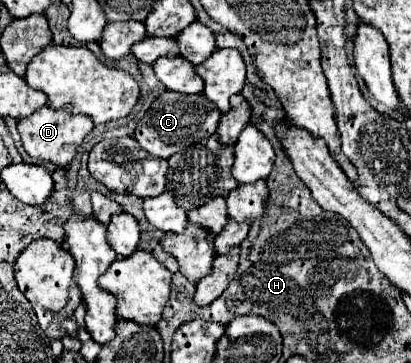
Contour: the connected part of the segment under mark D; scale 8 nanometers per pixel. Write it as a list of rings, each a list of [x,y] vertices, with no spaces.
[[[43,107],[43,109],[35,111],[33,115],[21,119],[17,129],[19,129],[23,147],[29,153],[29,157],[37,157],[43,161],[51,161],[59,167],[67,167],[73,161],[77,147],[81,145],[85,135],[91,133],[93,127],[95,125],[91,123],[91,119],[87,119],[87,115],[73,115],[71,107],[63,107],[63,109]]]

